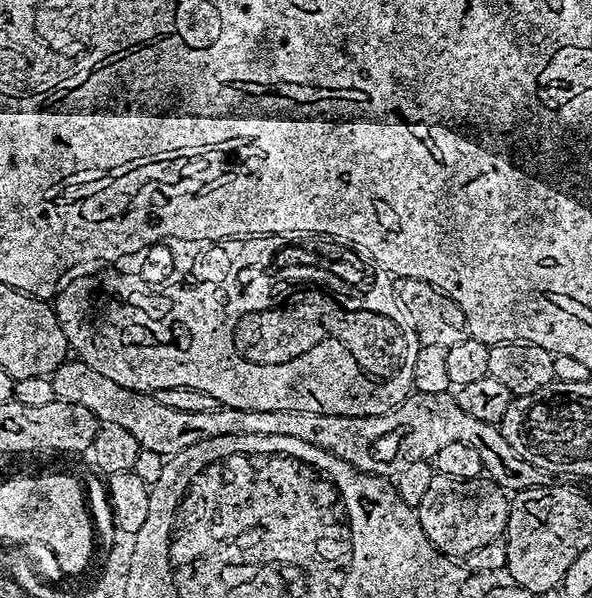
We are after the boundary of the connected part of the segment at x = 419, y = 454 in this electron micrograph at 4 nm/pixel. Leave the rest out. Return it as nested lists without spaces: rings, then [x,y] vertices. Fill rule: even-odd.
[[[77,357],[68,358],[49,378],[58,402],[82,405],[84,409],[89,409],[89,413],[95,415],[100,424],[112,423],[121,425],[121,429],[129,429],[129,433],[133,433],[133,437],[137,437],[140,447],[153,449],[153,453],[161,453],[165,457],[177,457],[182,451],[193,445],[206,444],[222,435],[276,435],[277,437],[297,437],[301,441],[309,441],[323,451],[330,451],[332,455],[343,459],[359,471],[391,477],[413,461],[434,460],[437,449],[441,449],[444,445],[450,445],[453,441],[461,441],[461,445],[470,445],[480,455],[486,478],[508,493],[534,487],[546,487],[549,482],[549,476],[546,473],[529,465],[529,461],[517,457],[517,453],[513,453],[509,441],[505,441],[505,437],[496,424],[477,421],[477,417],[465,413],[465,409],[461,409],[461,405],[457,405],[455,396],[451,393],[438,395],[437,393],[415,391],[407,396],[407,400],[401,406],[395,407],[383,415],[350,415],[351,435],[347,435],[347,423],[335,423],[335,415],[322,415],[308,411],[282,411],[281,409],[258,411],[257,409],[237,409],[236,407],[218,405],[207,412],[179,412],[177,409],[169,408],[168,405],[161,405],[160,401],[155,399],[154,394],[125,389],[121,385],[117,385],[117,381],[109,381],[109,377],[97,373],[97,369],[85,365]]]

